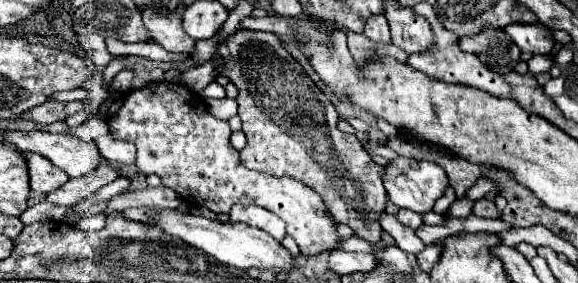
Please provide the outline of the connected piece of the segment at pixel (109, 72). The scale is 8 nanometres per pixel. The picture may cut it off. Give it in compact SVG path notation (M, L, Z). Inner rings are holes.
M124 56L116 57L118 59L113 59L109 62L108 66L104 70L103 78L104 84L106 84L106 88L110 87L110 84L113 78L118 74L121 70L125 68L125 58Z

